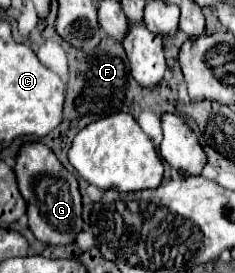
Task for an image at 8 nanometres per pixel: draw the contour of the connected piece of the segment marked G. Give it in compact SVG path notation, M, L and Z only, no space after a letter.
M40 141L22 147L16 159L16 177L20 193L28 205L28 227L34 237L46 245L68 245L84 229L82 195L76 177L56 159L56 155Z

